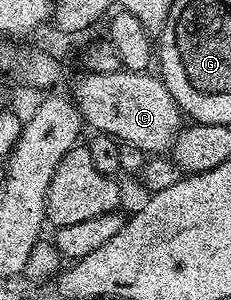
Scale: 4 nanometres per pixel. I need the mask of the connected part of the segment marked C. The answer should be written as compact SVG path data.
M86 71L85 76L77 80L77 85L71 91L71 99L81 111L82 121L93 127L94 133L102 132L113 137L121 144L130 144L146 154L165 154L173 147L173 139L181 132L183 127L183 113L171 98L164 80L156 75L149 76L148 71L144 72L112 72L111 74L99 74L98 72Z

